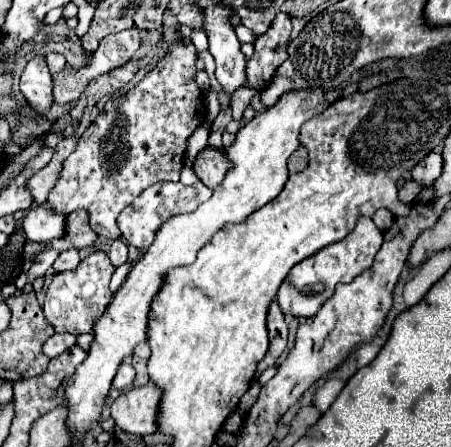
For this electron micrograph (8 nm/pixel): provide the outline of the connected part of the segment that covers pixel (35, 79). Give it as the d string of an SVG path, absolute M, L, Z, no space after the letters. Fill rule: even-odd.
M36 56L26 64L20 76L20 92L24 94L28 106L34 112L38 112L40 116L48 114L54 100L52 100L52 76L48 72L44 56Z

